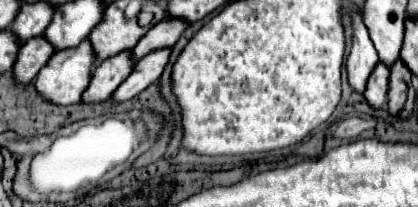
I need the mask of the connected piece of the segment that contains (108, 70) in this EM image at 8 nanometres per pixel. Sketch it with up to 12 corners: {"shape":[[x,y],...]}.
{"shape":[[130,50],[96,62],[84,102],[102,102],[132,72]]}

